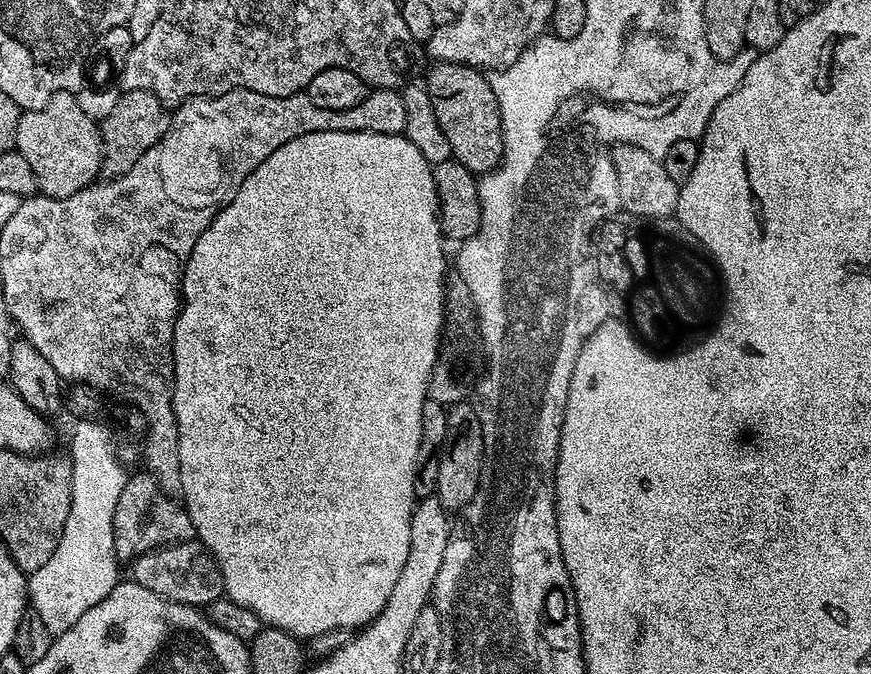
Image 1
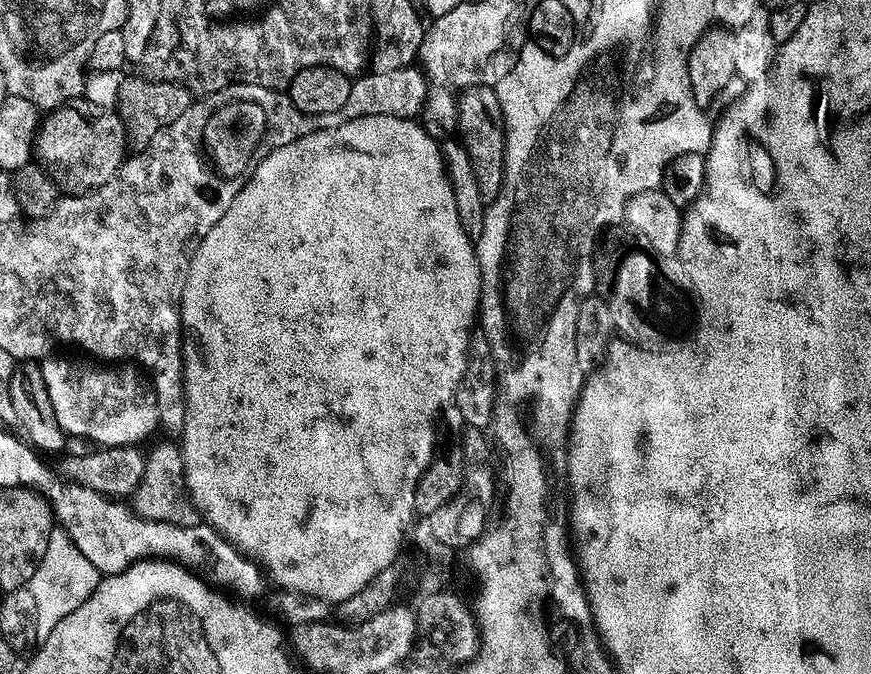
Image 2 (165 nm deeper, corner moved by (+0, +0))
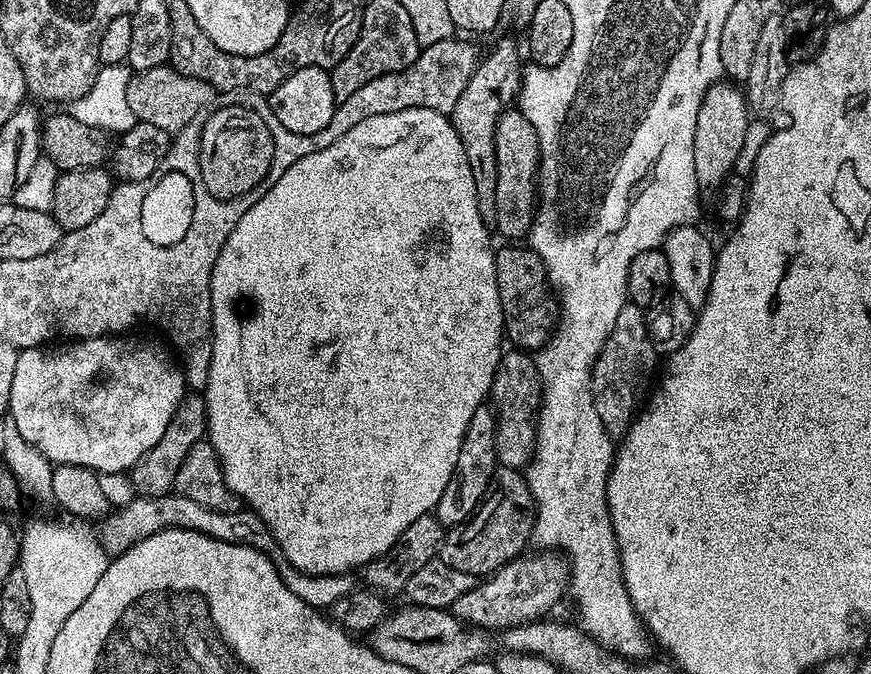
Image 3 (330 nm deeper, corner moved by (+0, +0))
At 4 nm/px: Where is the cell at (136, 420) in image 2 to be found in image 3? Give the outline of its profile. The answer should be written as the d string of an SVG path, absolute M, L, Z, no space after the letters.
M128 334L95 336L21 351L14 370L14 382L10 386L8 412L22 438L26 438L26 442L30 442L30 446L37 448L53 465L82 466L94 474L127 473L158 443L166 426L170 426L178 402L186 395L181 365L173 359L167 347L159 348L156 344L132 338Z

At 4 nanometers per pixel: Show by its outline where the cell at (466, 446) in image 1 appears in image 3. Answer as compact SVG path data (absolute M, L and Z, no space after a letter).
M495 469L488 491L479 508L462 524L447 529L440 544L438 559L454 570L463 570L477 578L487 578L525 551L536 531L536 503L523 471Z

